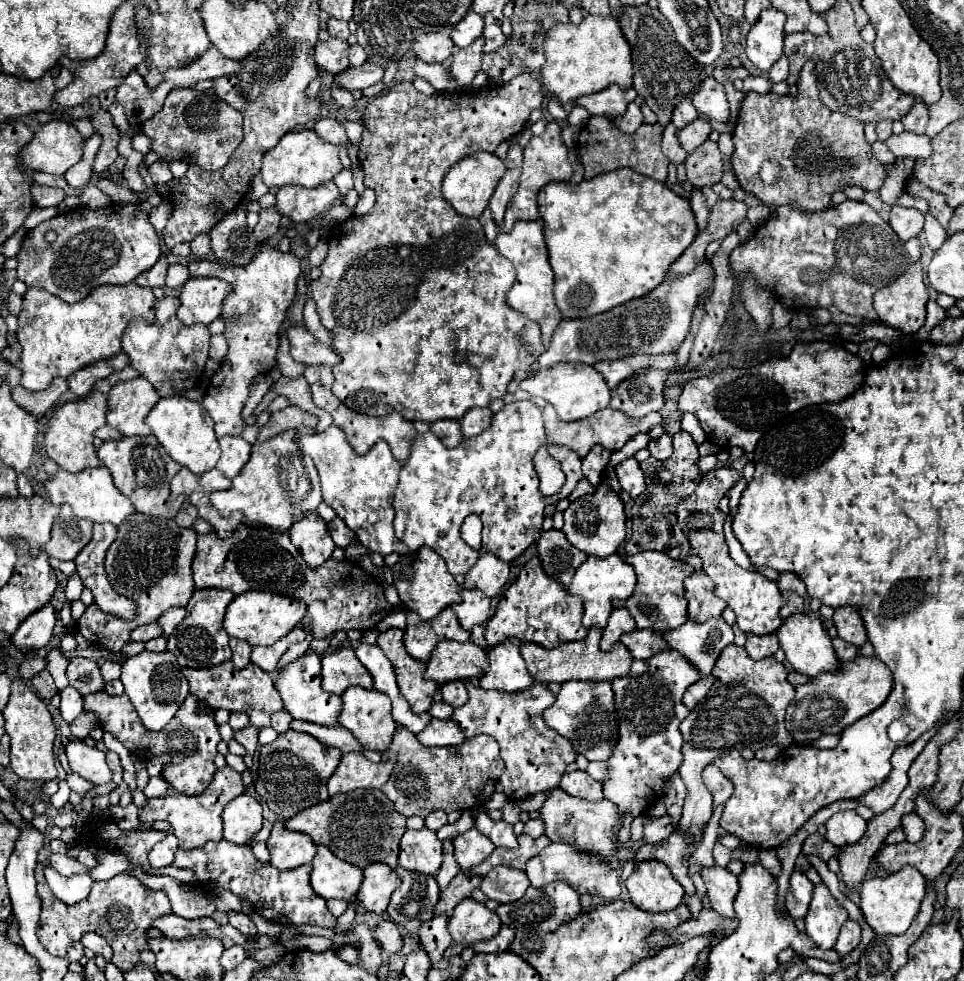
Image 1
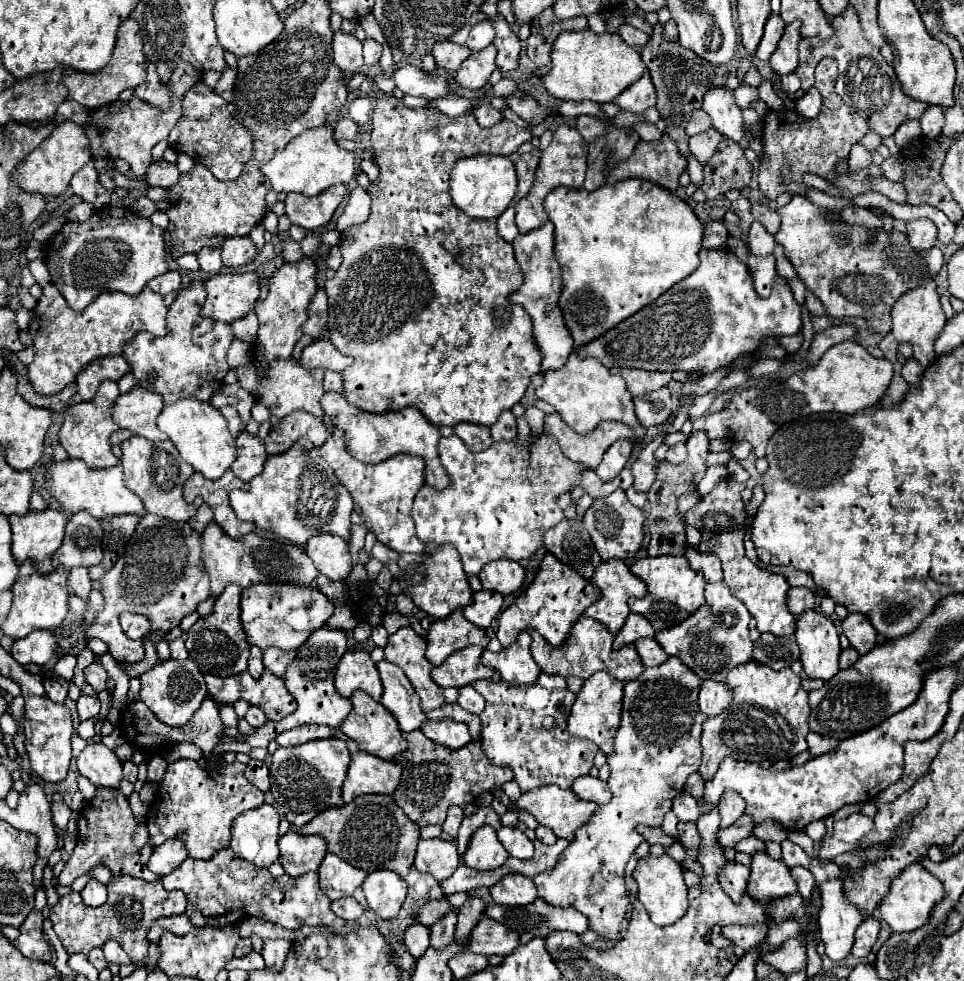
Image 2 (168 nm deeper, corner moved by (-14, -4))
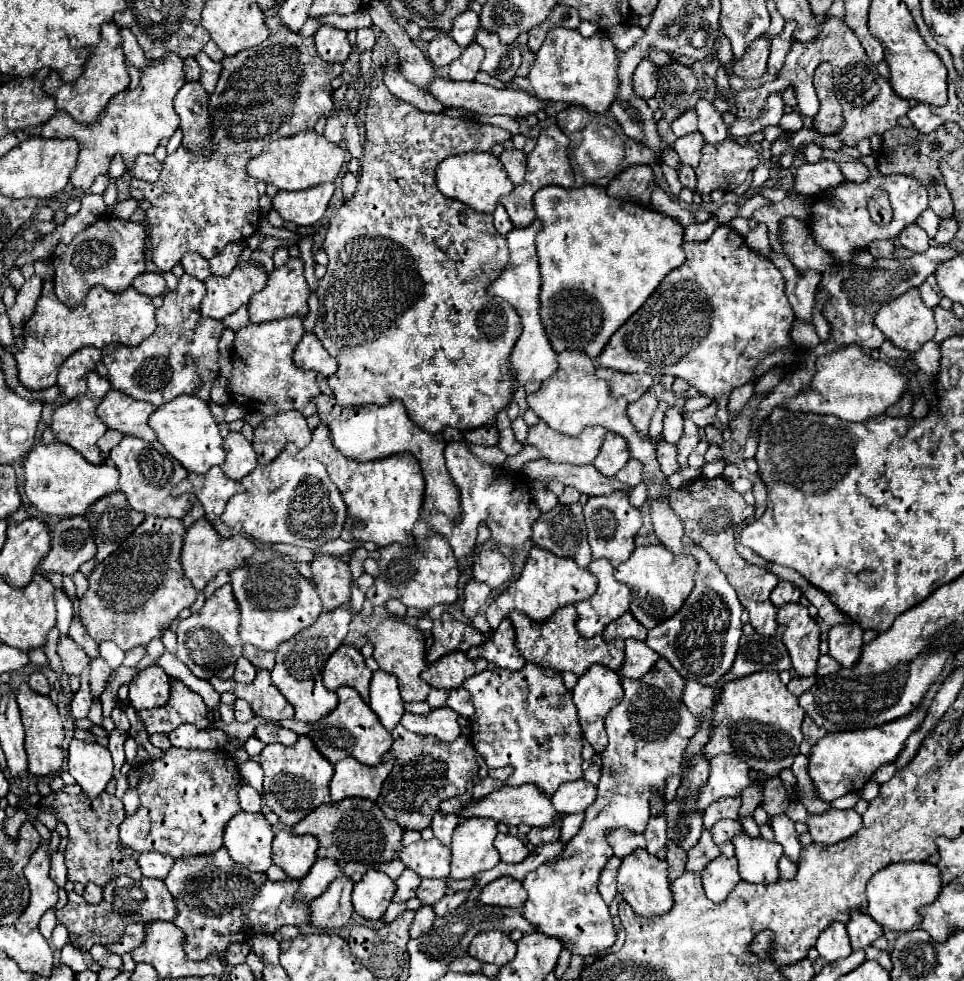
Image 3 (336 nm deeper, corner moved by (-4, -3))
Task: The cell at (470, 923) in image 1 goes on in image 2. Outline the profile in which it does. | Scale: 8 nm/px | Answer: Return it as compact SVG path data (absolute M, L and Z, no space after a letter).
M482 913L480 921L476 923L476 927L470 933L470 943L468 949L472 953L480 953L480 955L508 955L518 947L518 933L514 929L510 929L508 925L490 919L486 913Z

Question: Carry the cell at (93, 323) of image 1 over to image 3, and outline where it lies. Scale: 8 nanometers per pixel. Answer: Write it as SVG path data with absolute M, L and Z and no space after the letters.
M52 280L44 282L42 294L36 302L32 318L24 326L24 348L14 354L18 362L18 378L30 390L42 390L56 384L56 374L60 364L84 346L104 348L108 344L138 346L146 336L156 330L152 298L128 288L120 294L106 290L104 286L94 286L86 298L76 306L66 306L54 294Z

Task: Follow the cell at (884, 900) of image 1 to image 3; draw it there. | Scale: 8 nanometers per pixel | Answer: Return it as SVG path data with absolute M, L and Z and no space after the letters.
M930 862L890 864L880 872L876 872L866 886L868 914L884 928L890 928L896 932L908 932L920 924L918 910L926 904L932 904L940 894L940 890L942 890L942 878L940 878L938 866Z

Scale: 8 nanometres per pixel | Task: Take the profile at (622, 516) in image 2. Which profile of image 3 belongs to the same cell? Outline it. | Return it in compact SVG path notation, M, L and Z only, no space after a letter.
M612 492L608 496L594 496L584 506L584 520L588 528L588 542L592 548L592 558L606 558L614 564L630 558L634 550L634 536L642 526L642 514L628 502L626 492Z

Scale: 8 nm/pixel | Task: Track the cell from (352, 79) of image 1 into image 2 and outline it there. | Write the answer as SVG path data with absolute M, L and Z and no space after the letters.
M406 65L396 69L390 79L396 83L396 87L402 93L408 95L418 95L418 97L442 97L448 95L448 79L444 79L444 75L436 75L436 73L424 73L418 67Z

